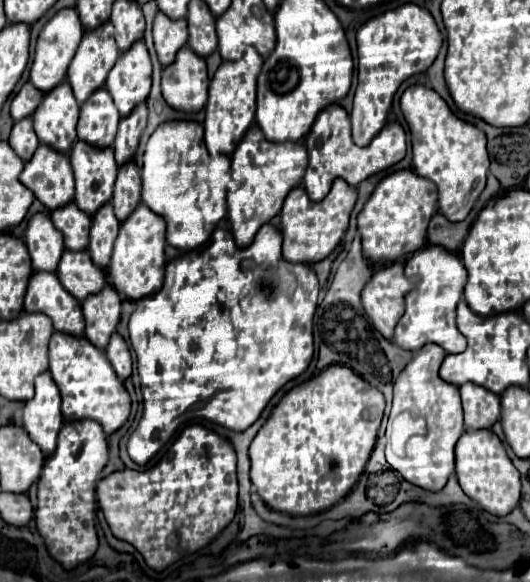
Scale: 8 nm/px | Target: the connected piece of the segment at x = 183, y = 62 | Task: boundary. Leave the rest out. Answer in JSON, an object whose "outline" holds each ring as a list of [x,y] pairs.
{"outline":[[[184,45],[174,63],[162,71],[162,95],[172,109],[200,111],[208,99],[208,73],[204,57]]]}

